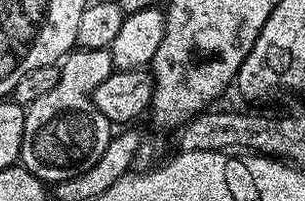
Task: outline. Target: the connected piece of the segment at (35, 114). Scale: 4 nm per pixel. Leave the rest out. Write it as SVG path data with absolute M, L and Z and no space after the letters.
M74 49L71 54L77 62L65 60L60 63L61 75L59 84L47 92L47 96L39 96L25 111L25 123L23 124L23 148L21 149L20 165L25 166L34 174L39 176L42 182L46 184L56 184L79 176L87 172L107 152L107 144L111 137L111 123L99 108L95 108L91 97L93 87L103 84L107 76L113 73L115 67L108 50L83 50Z

